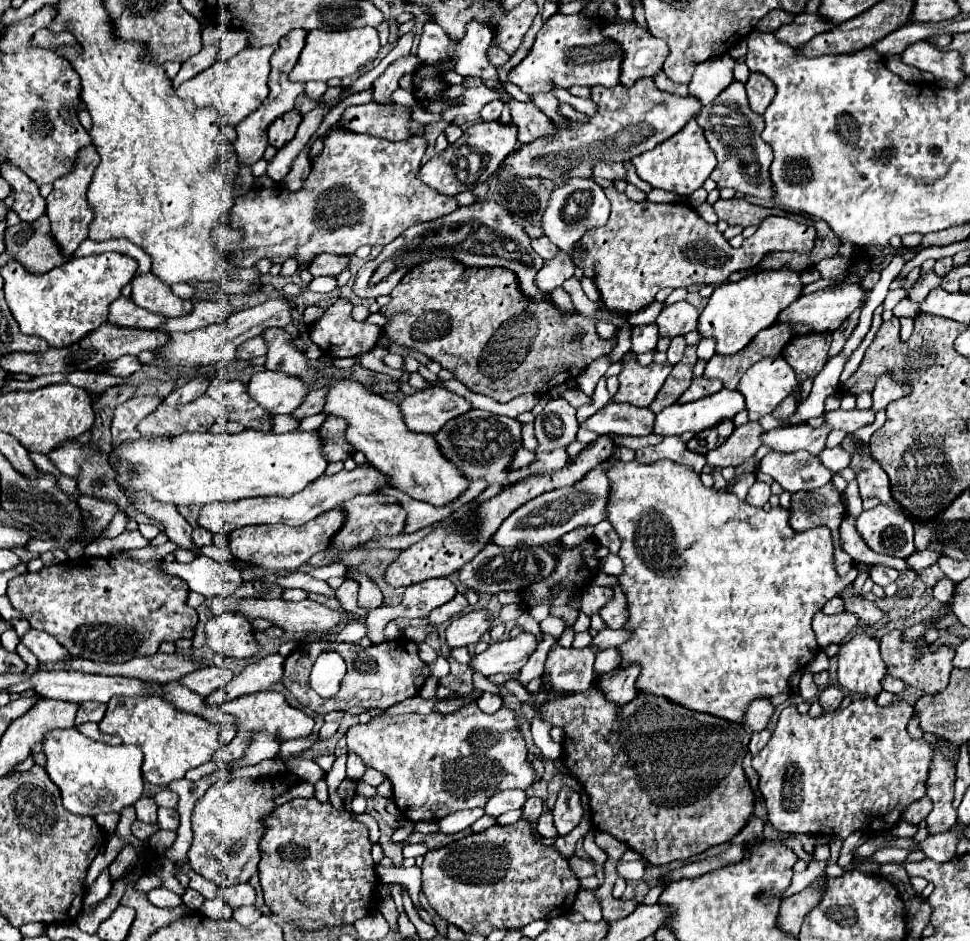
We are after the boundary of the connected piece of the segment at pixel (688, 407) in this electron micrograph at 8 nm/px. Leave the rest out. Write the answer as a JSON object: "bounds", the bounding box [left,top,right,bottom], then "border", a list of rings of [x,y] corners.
{"bounds":[654,389,746,435],"border":[[[722,389],[710,397],[692,403],[684,405],[674,403],[666,407],[656,415],[654,433],[660,435],[680,435],[684,431],[700,433],[724,419],[734,419],[734,415],[740,413],[742,409],[746,409],[744,397],[738,391]]]}

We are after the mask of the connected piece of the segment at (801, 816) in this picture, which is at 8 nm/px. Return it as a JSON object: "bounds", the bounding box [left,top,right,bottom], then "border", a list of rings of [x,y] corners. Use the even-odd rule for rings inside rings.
{"bounds":[752,699,932,837],"border":[[[854,699],[846,709],[842,709],[840,713],[824,713],[816,719],[812,719],[810,715],[800,715],[796,711],[796,705],[788,705],[782,713],[780,719],[776,723],[776,729],[770,737],[770,743],[752,759],[752,767],[756,769],[756,773],[760,775],[760,791],[764,795],[766,801],[766,809],[768,809],[768,819],[770,823],[778,829],[778,831],[786,831],[786,833],[812,833],[812,835],[840,835],[840,837],[848,837],[854,831],[864,831],[864,833],[880,833],[884,829],[892,829],[898,821],[900,815],[904,811],[904,807],[908,803],[914,803],[916,799],[926,795],[926,779],[928,779],[928,769],[930,769],[930,759],[932,759],[932,745],[928,745],[924,739],[912,739],[906,731],[906,725],[912,717],[912,705],[908,705],[906,701],[898,699],[894,701],[890,707],[880,707],[876,705],[876,701],[868,703],[866,699]],[[792,775],[794,781],[788,781],[786,777]]]}

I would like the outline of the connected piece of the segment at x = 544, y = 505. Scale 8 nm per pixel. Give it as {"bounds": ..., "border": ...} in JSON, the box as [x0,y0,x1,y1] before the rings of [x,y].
{"bounds":[492,463,608,547],"border":[[[604,463],[586,473],[584,479],[572,487],[560,487],[558,491],[548,491],[526,505],[518,507],[510,517],[504,519],[500,529],[492,535],[492,541],[500,547],[518,547],[518,545],[542,545],[554,543],[564,533],[580,525],[596,525],[604,519],[604,503],[608,499],[608,479],[604,475]]]}

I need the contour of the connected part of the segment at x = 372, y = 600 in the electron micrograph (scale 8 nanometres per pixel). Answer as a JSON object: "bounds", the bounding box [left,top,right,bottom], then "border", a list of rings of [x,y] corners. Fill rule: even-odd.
{"bounds":[348,573,384,609],"border":[[[348,573],[348,577],[350,577],[350,579],[356,579],[356,581],[360,583],[358,605],[360,605],[362,609],[378,609],[378,607],[382,607],[384,597],[382,597],[380,589],[376,587],[376,583],[374,583],[372,579],[368,579],[366,575],[360,575],[360,573],[356,573],[356,575]]]}

